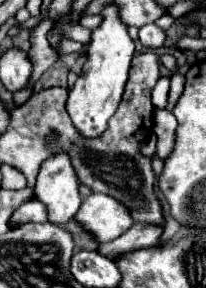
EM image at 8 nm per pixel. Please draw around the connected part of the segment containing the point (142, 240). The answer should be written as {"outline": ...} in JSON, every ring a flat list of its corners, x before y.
{"outline":[[134,224,130,230,126,230,120,238,100,244,98,252,110,260,118,260,130,252,142,250,142,248,150,248,156,244,156,240,160,238,162,228,160,226,138,226]]}

